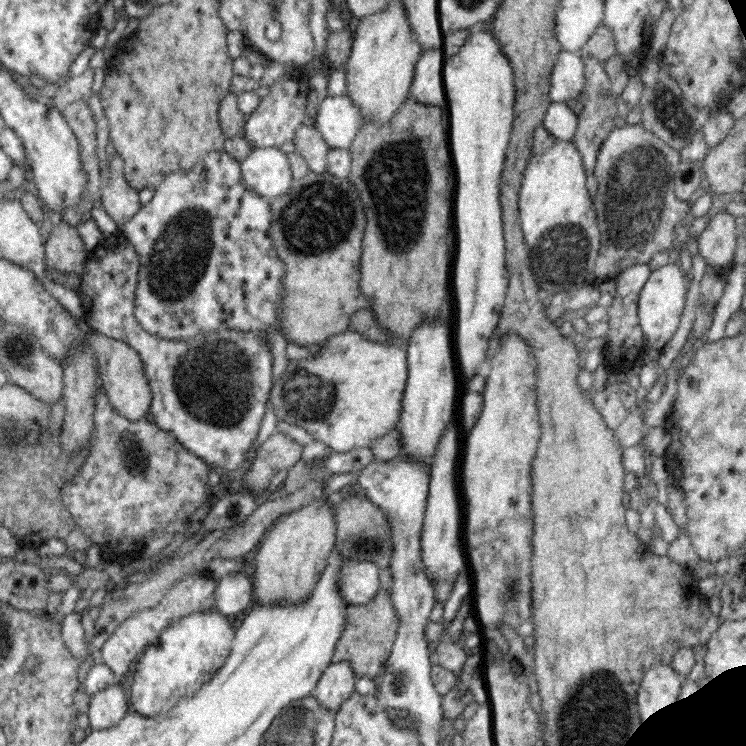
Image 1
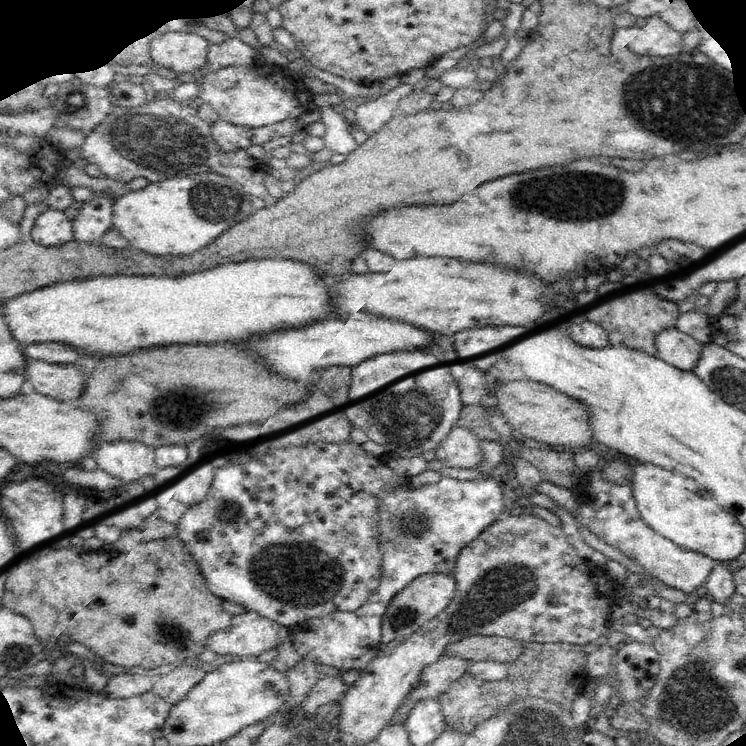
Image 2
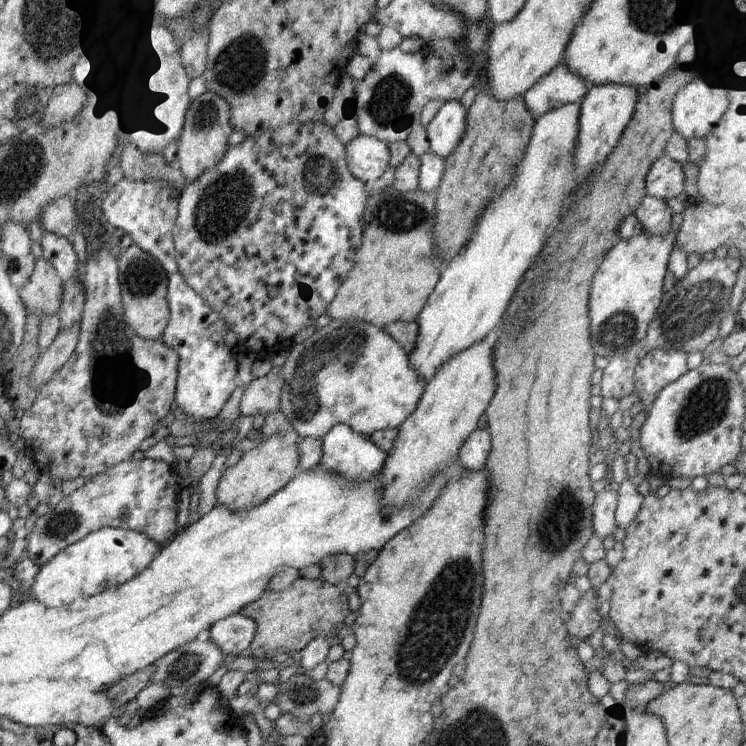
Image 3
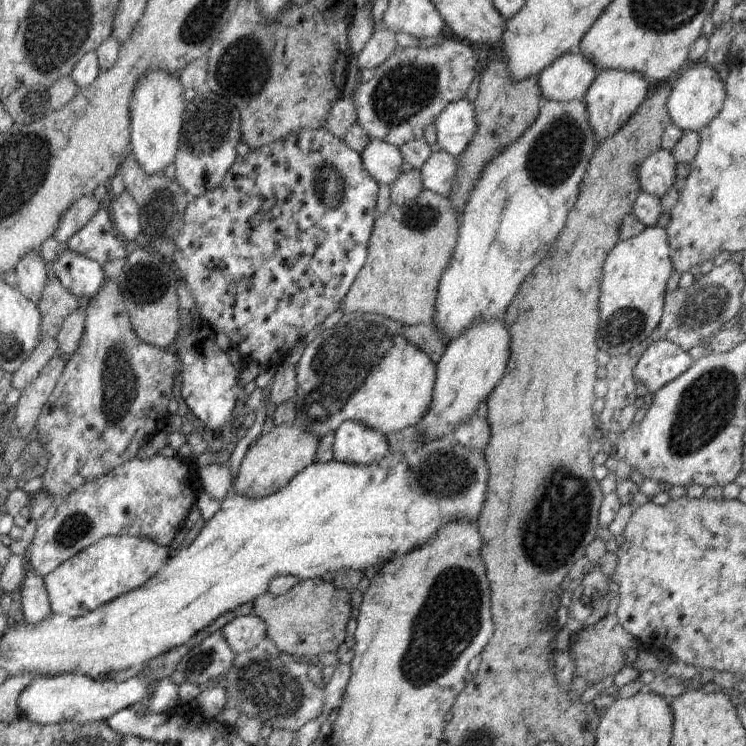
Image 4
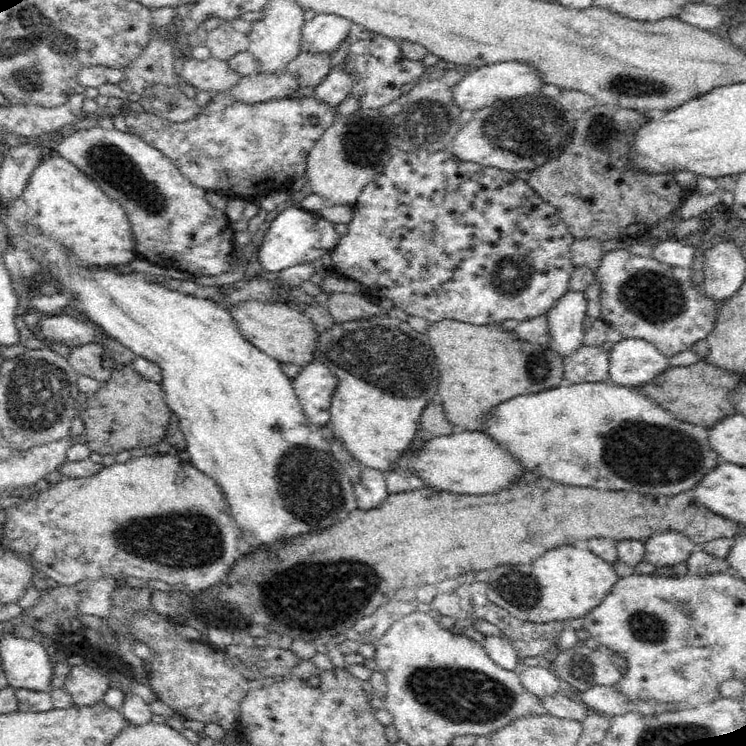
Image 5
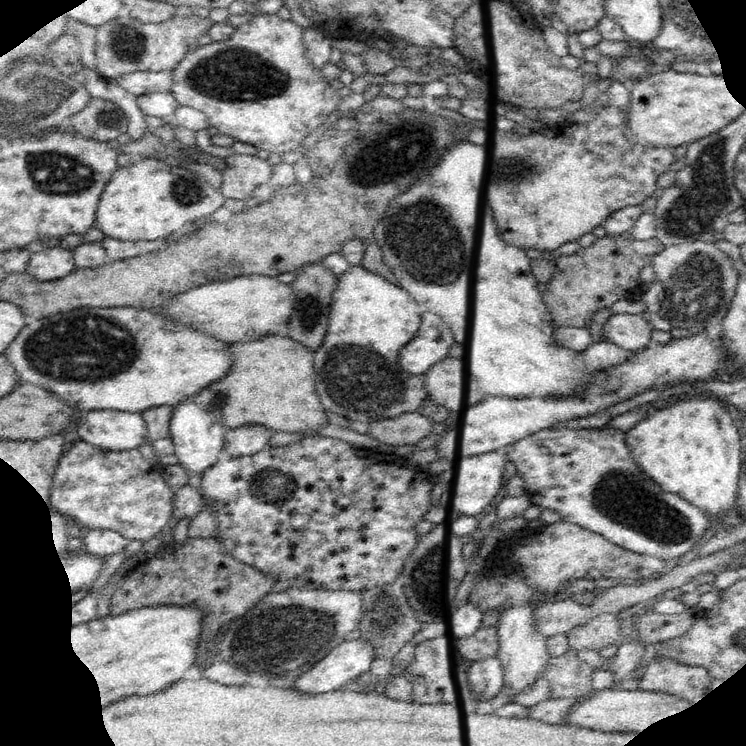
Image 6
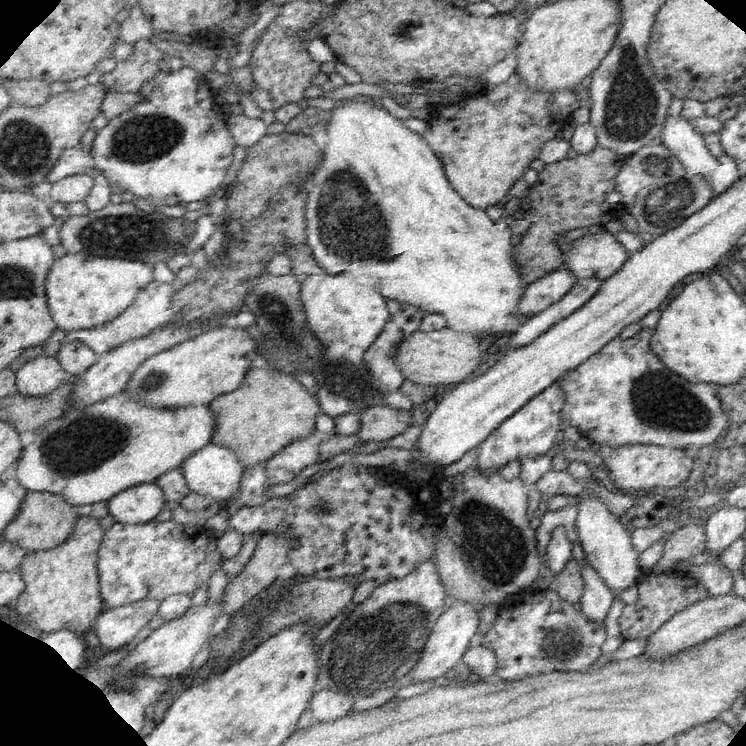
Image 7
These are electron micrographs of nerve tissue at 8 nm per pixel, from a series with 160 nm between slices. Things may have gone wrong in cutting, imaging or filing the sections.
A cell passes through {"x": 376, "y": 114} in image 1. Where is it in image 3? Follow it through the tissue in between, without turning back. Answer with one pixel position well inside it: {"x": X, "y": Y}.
{"x": 520, "y": 53}

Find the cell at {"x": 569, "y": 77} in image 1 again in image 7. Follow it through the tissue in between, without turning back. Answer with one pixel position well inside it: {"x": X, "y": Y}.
{"x": 40, "y": 375}

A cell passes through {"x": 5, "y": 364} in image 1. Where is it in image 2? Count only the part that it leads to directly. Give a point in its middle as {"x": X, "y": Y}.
{"x": 436, "y": 677}

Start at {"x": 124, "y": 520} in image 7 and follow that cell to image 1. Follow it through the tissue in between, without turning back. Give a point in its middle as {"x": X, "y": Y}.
{"x": 339, "y": 119}

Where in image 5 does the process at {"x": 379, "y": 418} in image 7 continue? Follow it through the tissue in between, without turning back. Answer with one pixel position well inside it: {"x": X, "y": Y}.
{"x": 343, "y": 307}

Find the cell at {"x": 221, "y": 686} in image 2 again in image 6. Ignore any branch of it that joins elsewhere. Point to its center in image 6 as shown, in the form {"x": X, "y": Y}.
{"x": 345, "y": 661}

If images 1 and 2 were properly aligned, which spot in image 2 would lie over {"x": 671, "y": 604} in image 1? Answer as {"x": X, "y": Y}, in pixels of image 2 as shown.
{"x": 552, "y": 45}

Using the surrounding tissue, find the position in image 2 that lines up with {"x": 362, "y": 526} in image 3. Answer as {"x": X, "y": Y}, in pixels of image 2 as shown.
{"x": 523, "y": 312}

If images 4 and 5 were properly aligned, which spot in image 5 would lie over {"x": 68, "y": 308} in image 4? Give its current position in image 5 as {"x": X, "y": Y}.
{"x": 314, "y": 67}

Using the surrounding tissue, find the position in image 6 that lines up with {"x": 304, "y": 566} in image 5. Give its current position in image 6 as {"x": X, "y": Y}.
{"x": 417, "y": 171}

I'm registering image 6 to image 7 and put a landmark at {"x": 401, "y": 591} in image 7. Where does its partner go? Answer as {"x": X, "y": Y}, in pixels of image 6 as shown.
{"x": 332, "y": 588}

